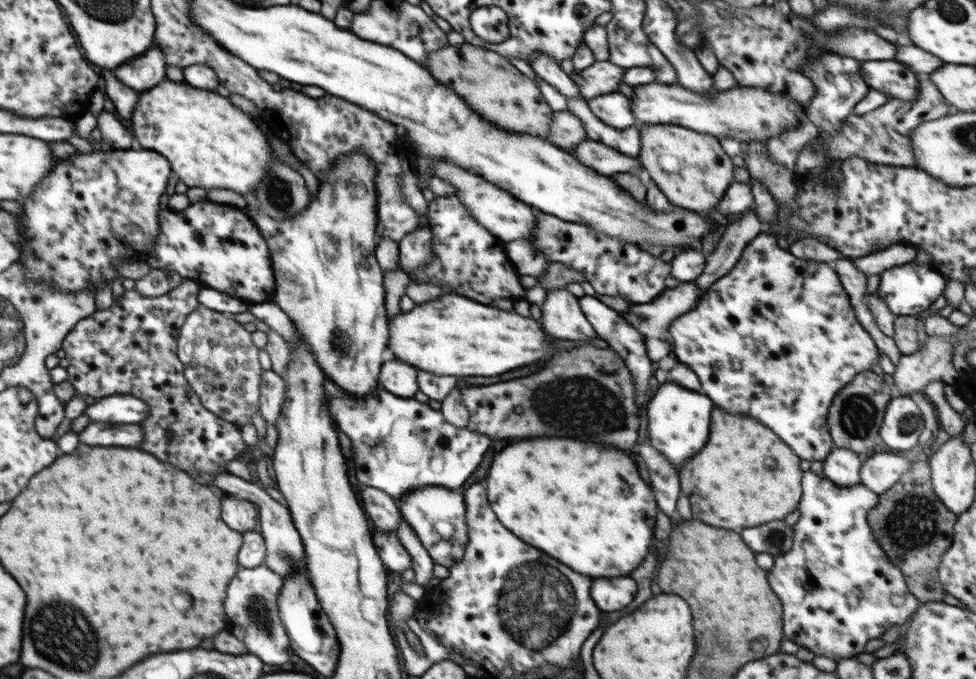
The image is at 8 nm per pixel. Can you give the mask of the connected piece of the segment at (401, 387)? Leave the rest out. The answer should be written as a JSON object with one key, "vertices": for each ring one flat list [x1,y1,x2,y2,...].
{"vertices":[[396,358,382,365,379,384,399,398,413,398,419,390,416,384,416,368]]}

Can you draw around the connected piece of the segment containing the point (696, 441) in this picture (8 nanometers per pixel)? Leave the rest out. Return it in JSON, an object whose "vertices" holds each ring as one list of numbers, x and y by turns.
{"vertices":[[665,382,659,387,647,404,648,410,648,435,654,448,664,454,673,466,682,466,688,458,692,458,696,452,702,450,702,446,708,440,710,434,710,412,712,412,712,402,706,398,705,394,690,392,676,383]]}

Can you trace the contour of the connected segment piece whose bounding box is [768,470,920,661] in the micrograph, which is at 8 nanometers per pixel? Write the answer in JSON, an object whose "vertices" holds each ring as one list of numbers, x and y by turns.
{"vertices":[[811,470,804,472,802,488,800,520,794,525,792,550,774,560,774,566,768,572,768,582,782,601,784,638,799,647,807,647,815,656,839,661,869,650,868,646,880,640,891,626,904,624,920,602,908,590,901,570,888,560,874,538,867,514,879,500,876,492,862,483,838,486]]}

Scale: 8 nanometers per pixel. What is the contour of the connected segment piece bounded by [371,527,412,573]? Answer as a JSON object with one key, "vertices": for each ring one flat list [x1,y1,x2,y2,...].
{"vertices":[[372,527,371,535,386,570,402,573,412,568,412,557,408,556,408,551,400,544,396,533,384,534,378,528]]}

